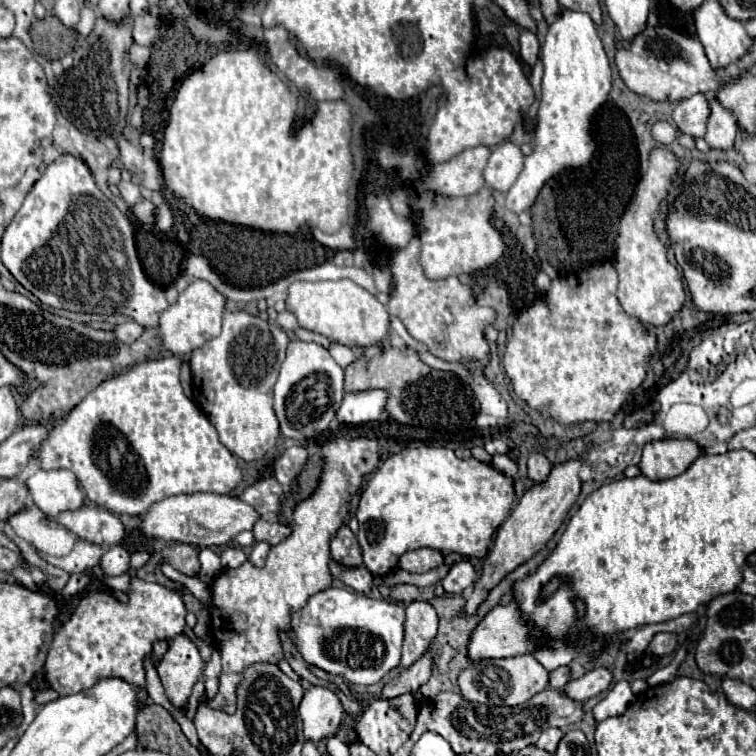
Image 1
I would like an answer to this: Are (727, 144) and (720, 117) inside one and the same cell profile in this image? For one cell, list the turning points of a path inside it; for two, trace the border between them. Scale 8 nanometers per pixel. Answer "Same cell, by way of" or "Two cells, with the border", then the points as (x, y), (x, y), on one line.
Same cell, by way of (729, 136)

